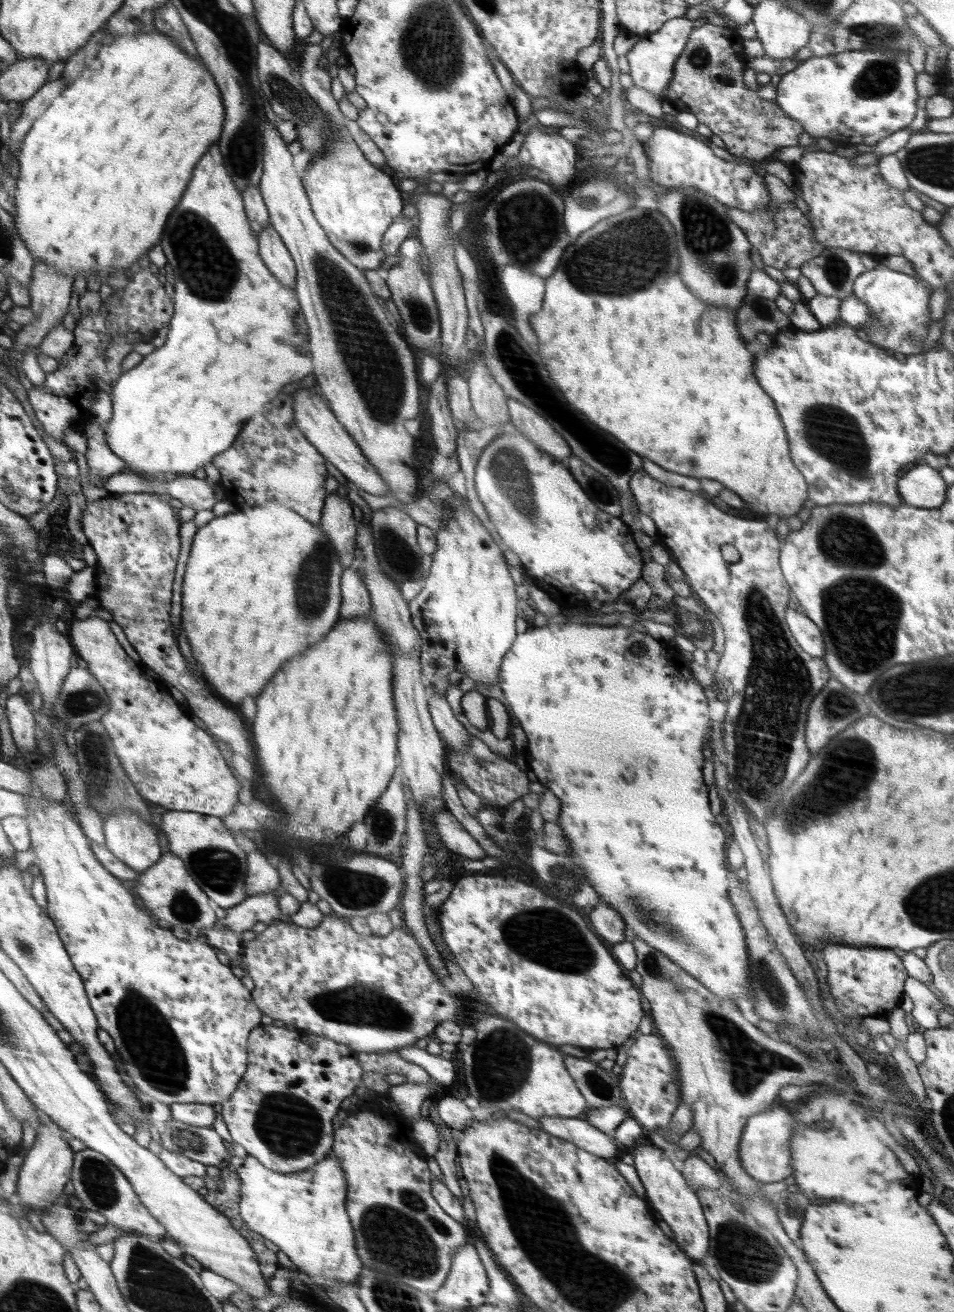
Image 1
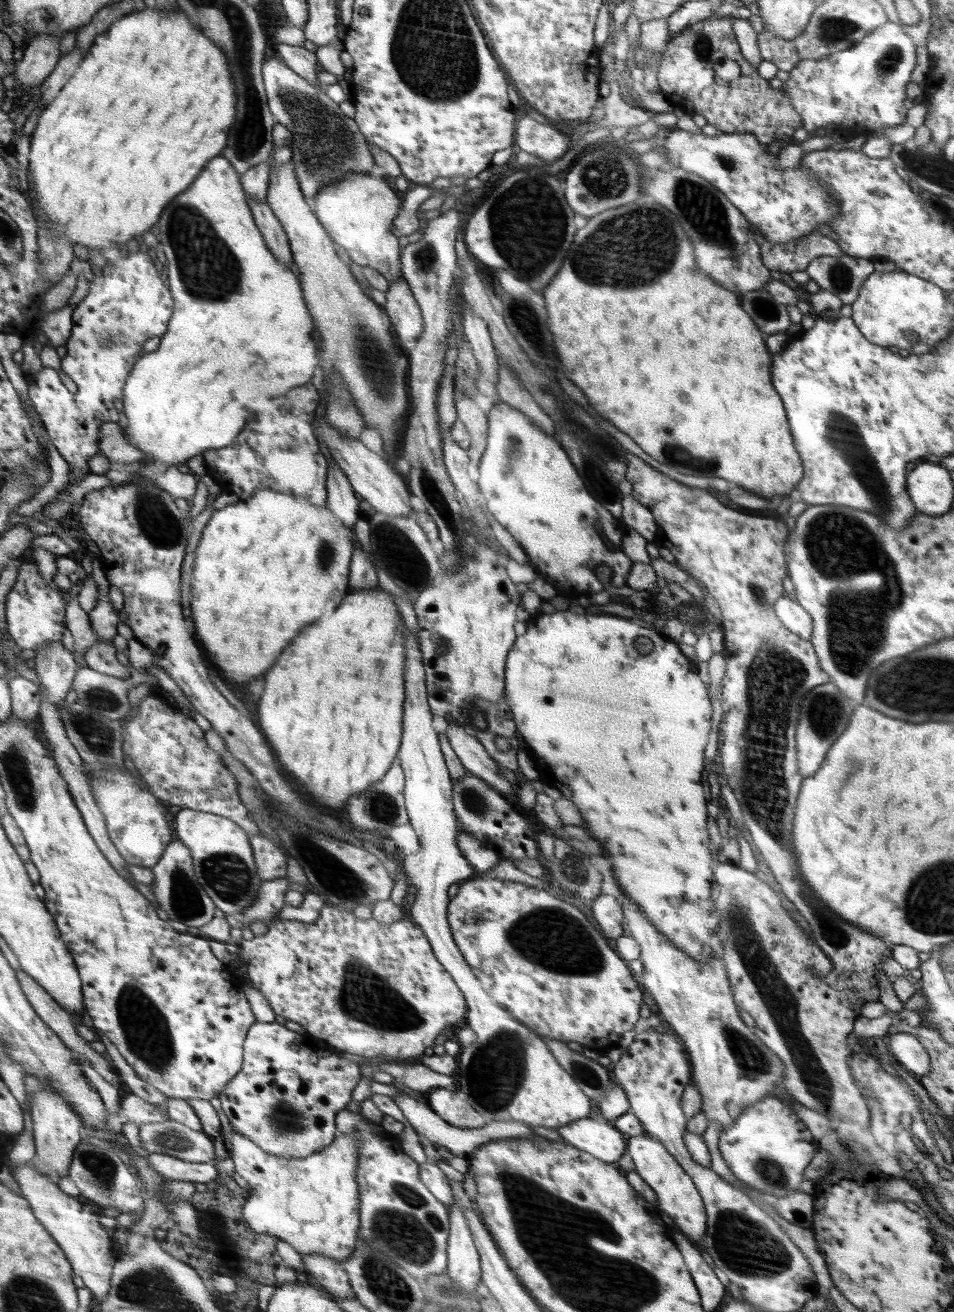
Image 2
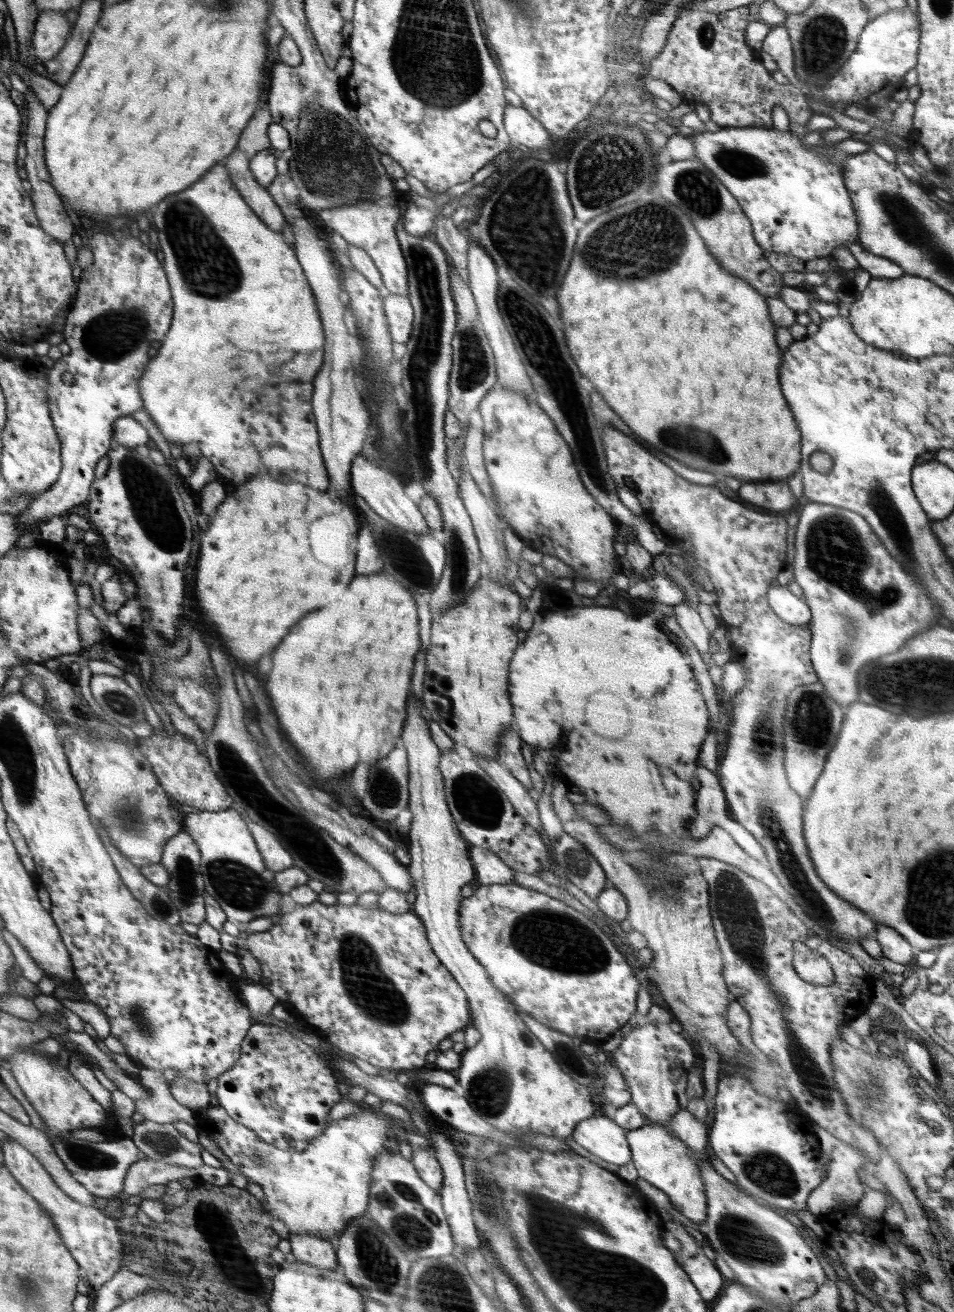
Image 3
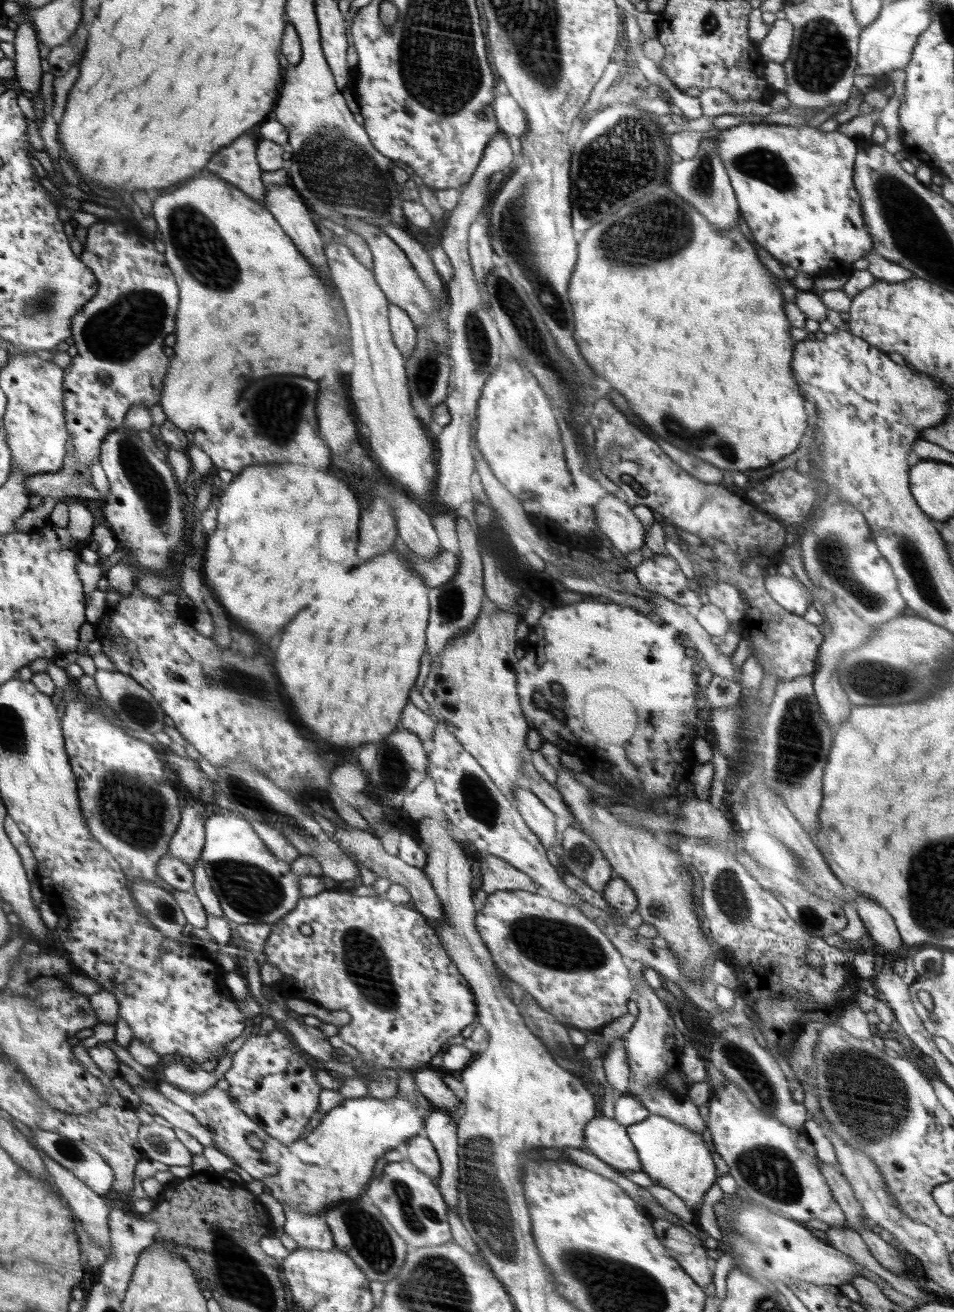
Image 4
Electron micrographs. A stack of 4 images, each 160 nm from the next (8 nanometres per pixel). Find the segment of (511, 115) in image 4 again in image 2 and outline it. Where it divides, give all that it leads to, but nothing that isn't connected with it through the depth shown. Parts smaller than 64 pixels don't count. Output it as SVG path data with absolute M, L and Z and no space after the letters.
M528 115L522 116L517 121L516 146L528 154L535 154L548 163L556 162L567 152L572 142L572 134L582 128L579 127L571 133L566 133L559 131L553 125L540 124Z

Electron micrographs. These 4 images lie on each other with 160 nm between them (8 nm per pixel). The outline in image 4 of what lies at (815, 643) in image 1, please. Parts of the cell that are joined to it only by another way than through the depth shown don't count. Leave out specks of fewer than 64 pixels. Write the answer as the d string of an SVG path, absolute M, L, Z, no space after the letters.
M780 575L765 578L768 595L788 612L802 617L812 602L812 594L801 582Z

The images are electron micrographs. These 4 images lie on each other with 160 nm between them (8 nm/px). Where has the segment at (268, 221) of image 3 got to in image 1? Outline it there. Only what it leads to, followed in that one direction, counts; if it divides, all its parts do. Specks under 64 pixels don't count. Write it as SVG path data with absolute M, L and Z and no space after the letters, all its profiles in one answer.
M267 226L259 233L260 255L264 263L268 265L269 271L273 273L282 284L288 284L295 288L297 283L297 270L290 251L282 242L280 235L271 227Z

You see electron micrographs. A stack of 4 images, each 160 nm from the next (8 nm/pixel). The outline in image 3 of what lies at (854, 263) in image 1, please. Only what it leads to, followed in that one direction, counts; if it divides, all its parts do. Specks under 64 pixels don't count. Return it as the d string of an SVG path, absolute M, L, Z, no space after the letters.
M828 258L806 261L805 271L825 274L825 285L835 292L840 303L850 304L858 300L866 285L873 279L871 274L860 267L852 270L842 269L828 261Z

